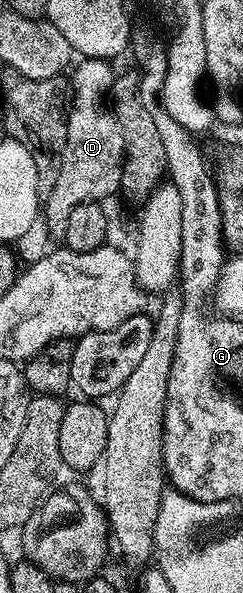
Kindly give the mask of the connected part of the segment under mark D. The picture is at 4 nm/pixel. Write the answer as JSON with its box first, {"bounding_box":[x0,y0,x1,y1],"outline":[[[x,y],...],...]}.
{"bounding_box":[42,57,124,239],"outline":[[[90,57],[79,63],[80,66],[71,70],[72,89],[76,94],[70,97],[68,130],[64,152],[60,154],[58,179],[42,201],[42,221],[48,224],[56,239],[66,235],[66,219],[70,219],[74,207],[91,201],[103,202],[111,193],[119,194],[124,174],[124,136],[110,104],[114,80],[114,72],[108,66],[111,64],[103,57]]]}

